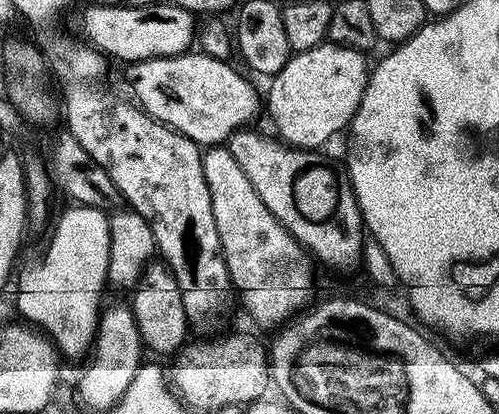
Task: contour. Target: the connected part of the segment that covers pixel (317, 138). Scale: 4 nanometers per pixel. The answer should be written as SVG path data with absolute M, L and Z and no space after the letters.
M324 43L313 47L309 51L301 51L294 54L281 67L281 71L272 79L272 86L265 95L265 113L271 116L275 129L280 133L286 144L296 149L318 150L334 133L339 133L350 126L351 120L355 118L357 107L363 98L363 92L367 86L369 76L369 61L362 52L350 49L344 45L332 45Z

